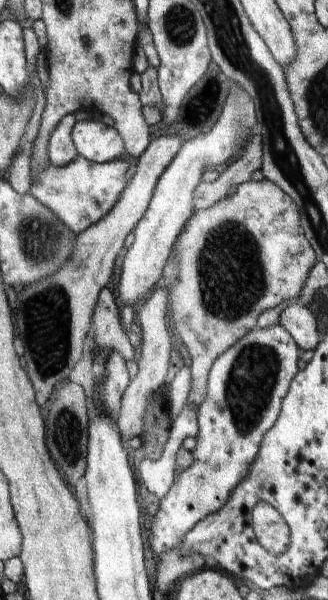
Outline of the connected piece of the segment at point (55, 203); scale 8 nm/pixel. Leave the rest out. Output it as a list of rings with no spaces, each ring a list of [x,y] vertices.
[[[78,155],[63,168],[50,164],[36,180],[32,180],[29,194],[52,210],[77,235],[88,230],[114,208],[126,188],[126,170],[127,164],[123,158],[100,164]]]

